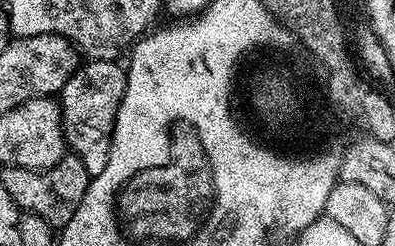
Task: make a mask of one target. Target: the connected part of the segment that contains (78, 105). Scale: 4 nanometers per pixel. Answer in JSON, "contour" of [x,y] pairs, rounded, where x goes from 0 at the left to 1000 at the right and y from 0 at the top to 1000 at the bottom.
{"contour":[[[289,244],[220,248],[200,264],[152,370],[152,451],[167,589],[182,602],[230,715],[248,707],[268,675],[268,626],[278,614],[278,533],[289,512],[289,472],[299,451],[299,411],[309,398],[309,362],[319,350],[316,280],[306,264],[299,272],[299,260]]]}

